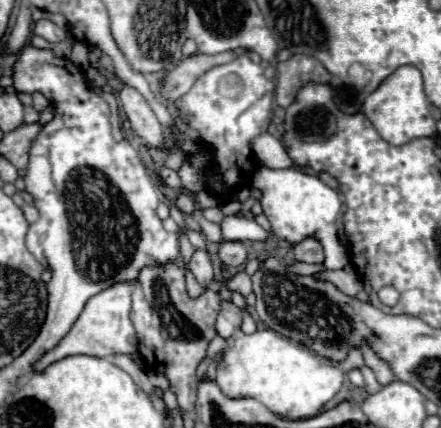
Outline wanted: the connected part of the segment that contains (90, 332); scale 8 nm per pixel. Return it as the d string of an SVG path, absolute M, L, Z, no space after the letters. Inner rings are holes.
M124 281L120 285L110 285L108 289L100 291L98 295L90 297L84 305L84 311L80 313L78 321L72 325L70 333L52 349L48 351L40 361L36 361L34 369L46 369L50 363L60 361L70 355L92 355L92 357L112 357L118 353L136 353L138 341L134 333L134 325L128 317L130 305L132 305L132 281Z

